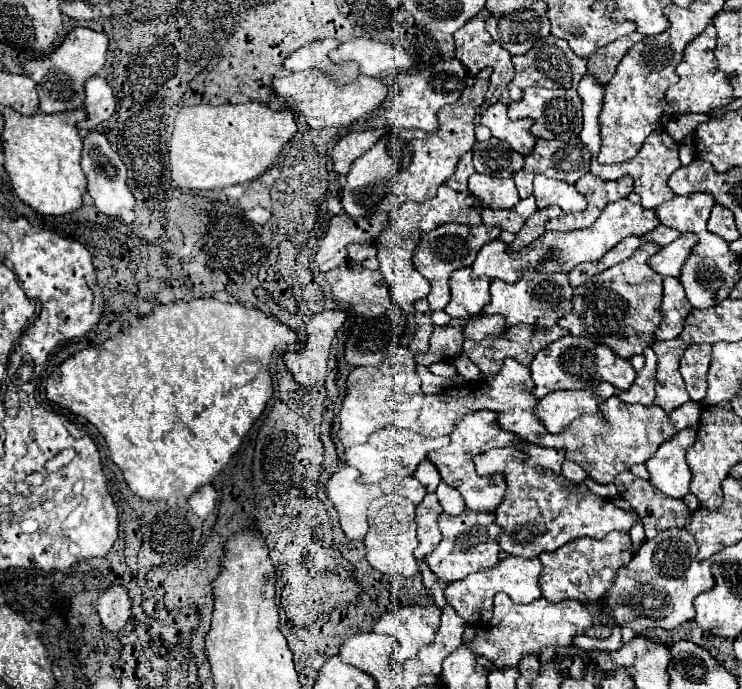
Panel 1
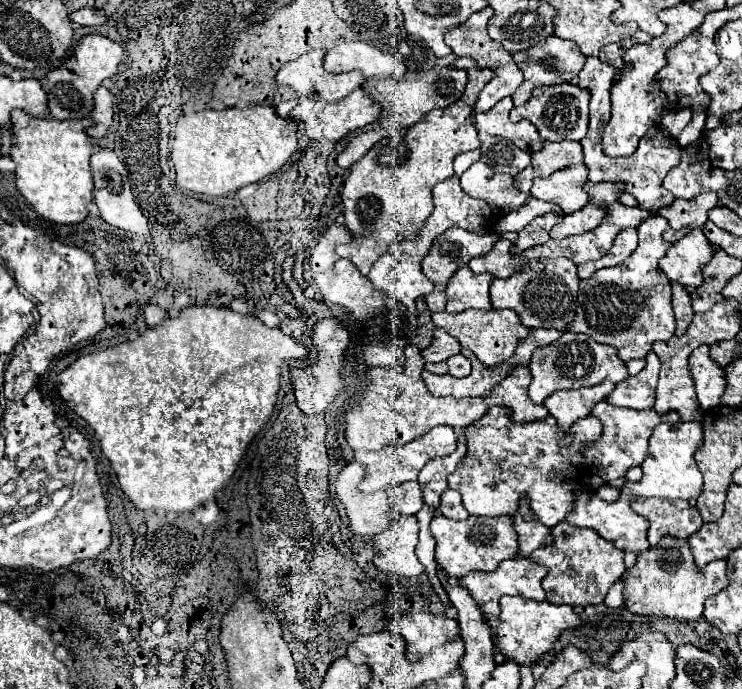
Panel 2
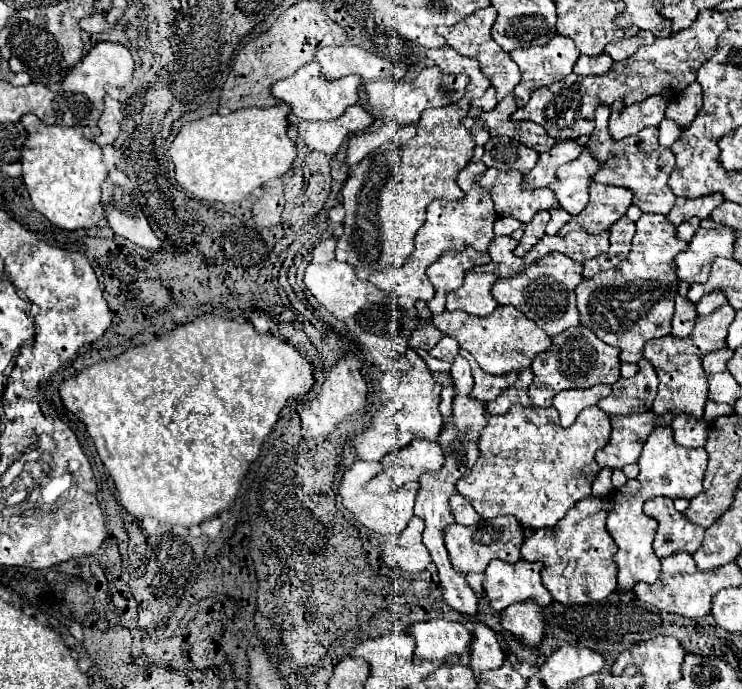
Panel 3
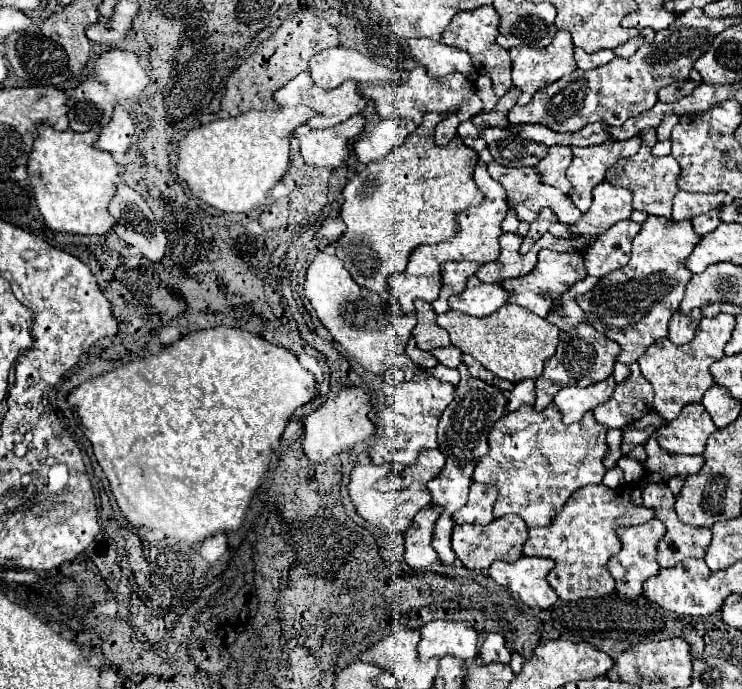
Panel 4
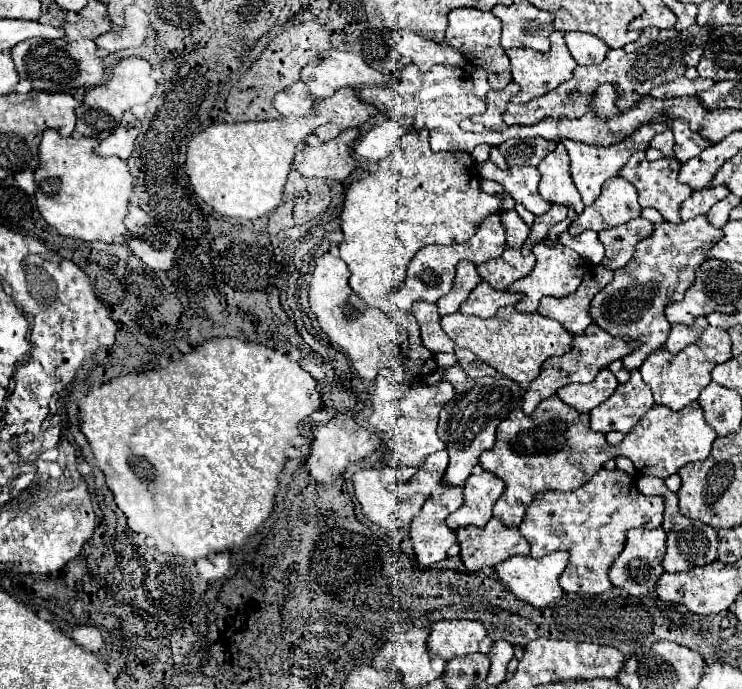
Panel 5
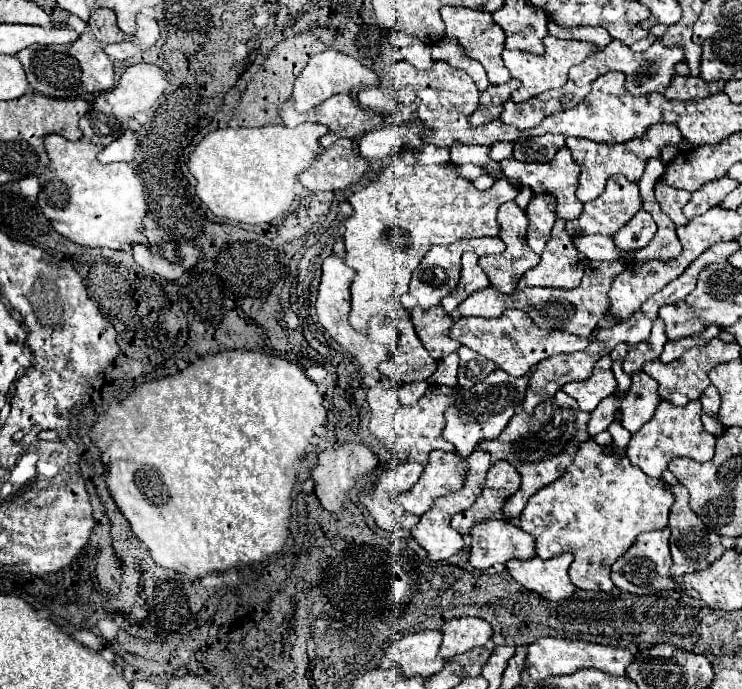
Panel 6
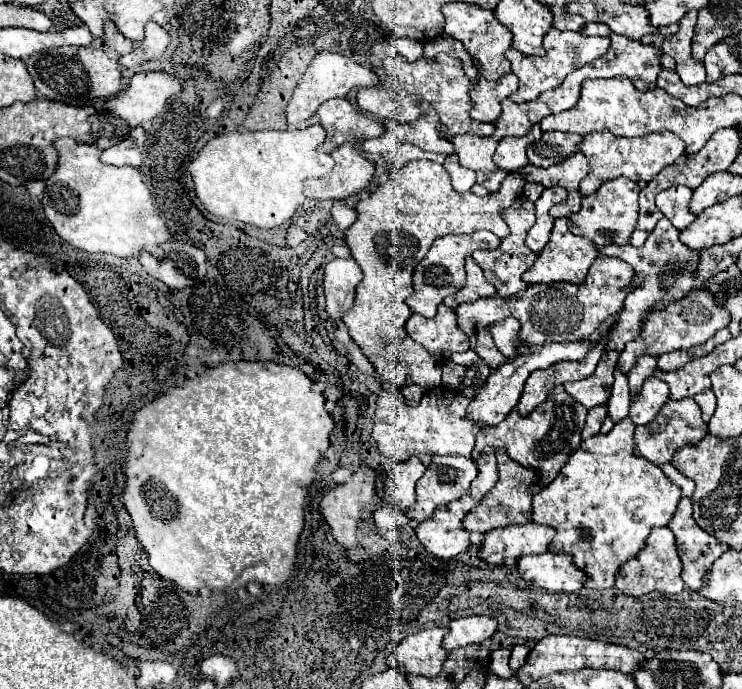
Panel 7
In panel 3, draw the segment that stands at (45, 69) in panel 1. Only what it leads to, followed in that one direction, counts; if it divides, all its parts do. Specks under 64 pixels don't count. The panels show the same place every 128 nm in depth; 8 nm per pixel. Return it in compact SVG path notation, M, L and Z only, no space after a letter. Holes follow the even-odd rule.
M98 42L92 46L92 50L82 58L76 68L70 70L70 74L62 82L62 90L58 92L58 104L62 112L62 122L66 126L96 126L98 118L104 112L104 96L106 86L124 88L132 82L134 72L134 60L128 48L114 42Z

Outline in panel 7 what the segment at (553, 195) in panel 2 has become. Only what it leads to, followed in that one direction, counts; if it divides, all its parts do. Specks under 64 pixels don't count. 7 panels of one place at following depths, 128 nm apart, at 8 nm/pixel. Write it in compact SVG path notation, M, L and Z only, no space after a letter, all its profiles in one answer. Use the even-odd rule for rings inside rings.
M602 130L602 132L584 136L580 150L586 154L586 158L592 166L590 174L580 182L580 190L582 190L582 194L592 194L606 180L614 180L620 176L630 178L634 182L640 182L640 180L650 182L666 166L674 164L684 154L684 142L678 136L672 136L672 132L654 132L654 134L648 134L642 138L620 138L608 130Z

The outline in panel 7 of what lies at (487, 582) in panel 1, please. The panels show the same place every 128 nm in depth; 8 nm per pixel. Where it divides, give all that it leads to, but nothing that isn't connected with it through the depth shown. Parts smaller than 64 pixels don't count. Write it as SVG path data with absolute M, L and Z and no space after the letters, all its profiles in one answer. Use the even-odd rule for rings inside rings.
M530 554L518 560L518 570L524 580L534 582L550 592L578 592L586 582L586 576L572 562L572 554Z

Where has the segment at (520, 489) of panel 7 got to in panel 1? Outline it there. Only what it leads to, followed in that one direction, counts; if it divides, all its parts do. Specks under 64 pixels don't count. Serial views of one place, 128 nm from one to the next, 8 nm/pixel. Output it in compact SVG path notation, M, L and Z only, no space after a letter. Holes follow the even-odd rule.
M442 482L442 484L436 488L436 496L438 496L438 502L440 502L442 510L448 512L448 514L452 514L452 516L458 516L458 514L462 514L462 512L466 510L460 492L458 492L456 488L448 486L446 482Z

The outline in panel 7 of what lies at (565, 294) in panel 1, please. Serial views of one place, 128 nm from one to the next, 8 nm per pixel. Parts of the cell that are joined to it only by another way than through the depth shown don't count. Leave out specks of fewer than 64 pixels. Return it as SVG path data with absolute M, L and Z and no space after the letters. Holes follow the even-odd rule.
M556 218L550 240L542 248L542 252L538 254L532 268L524 272L524 282L528 282L528 284L536 284L536 282L572 282L572 284L580 284L580 282L586 280L588 268L596 258L598 258L596 244L592 244L590 240L586 240L582 236L574 236L568 228L568 218Z

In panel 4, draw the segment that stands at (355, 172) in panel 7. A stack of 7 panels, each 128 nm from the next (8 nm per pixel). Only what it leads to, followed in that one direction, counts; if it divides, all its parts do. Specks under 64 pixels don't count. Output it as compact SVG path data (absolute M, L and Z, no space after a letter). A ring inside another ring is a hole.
M336 126L334 128L326 128L326 130L308 130L308 128L298 128L294 132L294 136L300 142L300 152L302 158L308 166L316 166L316 168L342 168L348 160L348 138L340 140L340 136L336 136Z

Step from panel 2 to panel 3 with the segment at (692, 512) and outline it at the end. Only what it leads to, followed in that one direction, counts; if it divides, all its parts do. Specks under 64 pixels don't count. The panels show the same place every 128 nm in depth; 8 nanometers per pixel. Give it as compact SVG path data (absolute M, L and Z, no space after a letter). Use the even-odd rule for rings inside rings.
M656 496L644 502L644 514L658 520L658 532L654 538L654 552L662 560L678 552L694 554L704 542L704 528L692 524L678 512L670 498Z

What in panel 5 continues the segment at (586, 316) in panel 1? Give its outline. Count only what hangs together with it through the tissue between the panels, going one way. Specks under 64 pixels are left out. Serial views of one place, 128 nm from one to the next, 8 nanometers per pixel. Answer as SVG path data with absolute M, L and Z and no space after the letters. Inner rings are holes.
M696 216L680 224L656 224L656 232L636 246L632 260L624 268L618 268L614 280L594 296L592 318L600 328L622 338L642 338L642 346L622 358L626 370L640 368L650 352L664 346L672 328L664 316L664 306L680 300L692 286L694 270L706 260L706 252L722 236L722 228L710 224L706 216Z

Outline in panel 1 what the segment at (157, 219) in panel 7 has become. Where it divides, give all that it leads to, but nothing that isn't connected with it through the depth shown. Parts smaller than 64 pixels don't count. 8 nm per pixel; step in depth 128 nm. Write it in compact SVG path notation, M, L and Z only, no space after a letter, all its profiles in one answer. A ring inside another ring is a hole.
M4 106L2 112L4 112L4 120L6 120L4 134L2 134L4 158L6 158L4 166L6 166L6 172L10 176L16 196L24 204L28 204L30 208L34 208L38 214L44 214L44 216L64 216L64 214L72 214L72 212L80 210L82 196L86 194L86 176L82 174L82 166L80 166L82 138L78 134L76 124L86 118L86 112L76 110L76 112L62 112L62 114L24 116L8 106Z

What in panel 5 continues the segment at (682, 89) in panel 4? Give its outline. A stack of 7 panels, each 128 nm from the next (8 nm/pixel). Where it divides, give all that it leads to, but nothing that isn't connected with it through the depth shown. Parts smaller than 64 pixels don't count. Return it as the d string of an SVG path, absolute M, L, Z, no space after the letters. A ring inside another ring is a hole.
M686 76L676 78L664 86L652 88L652 96L654 98L680 98L680 96L696 96L704 90L708 90L714 82L712 80L704 80L704 78L696 78L696 80L688 80Z

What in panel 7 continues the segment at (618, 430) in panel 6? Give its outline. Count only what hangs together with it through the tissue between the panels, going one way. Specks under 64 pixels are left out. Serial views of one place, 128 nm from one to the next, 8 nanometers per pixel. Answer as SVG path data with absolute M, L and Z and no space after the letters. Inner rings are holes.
M664 218L664 220L660 220L656 224L652 234L648 236L648 240L640 248L634 248L634 246L626 244L626 246L610 246L610 248L602 248L600 250L606 256L616 256L616 258L628 262L634 268L634 272L636 272L636 292L628 294L628 298L624 300L622 310L618 312L616 324L604 336L606 350L622 352L626 342L636 340L640 336L644 314L648 314L652 308L660 310L660 308L684 298L688 292L694 290L700 252L688 248L686 244L682 244L678 234L680 232ZM618 368L614 372L612 388L612 396L610 396L610 402L608 402L608 416L612 418L612 422L618 422L624 416L628 416L628 408L630 408L630 400L628 400L628 379Z

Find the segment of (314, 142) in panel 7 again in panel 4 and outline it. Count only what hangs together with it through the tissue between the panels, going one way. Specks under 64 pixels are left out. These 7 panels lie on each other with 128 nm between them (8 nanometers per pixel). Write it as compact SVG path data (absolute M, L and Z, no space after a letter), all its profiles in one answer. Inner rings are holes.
M306 106L296 108L278 108L274 112L248 112L236 118L224 118L214 120L210 124L204 124L196 130L190 130L182 142L178 144L178 178L188 184L192 194L196 194L202 202L214 206L222 212L252 212L262 208L268 202L270 190L280 182L280 178L288 170L288 148L290 138L294 130L312 118L314 112Z

